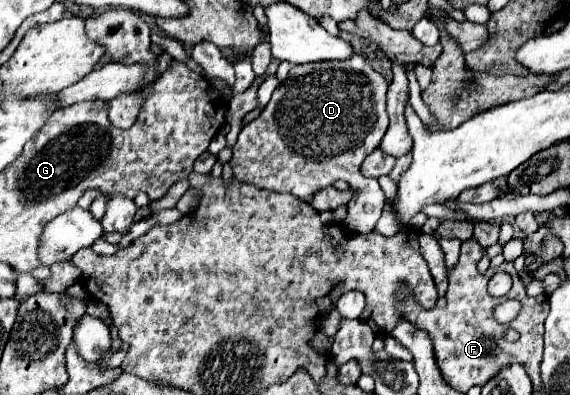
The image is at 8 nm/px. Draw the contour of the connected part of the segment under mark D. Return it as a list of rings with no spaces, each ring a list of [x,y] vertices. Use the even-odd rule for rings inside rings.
[[[361,53],[335,63],[293,65],[287,81],[273,91],[269,105],[241,129],[229,163],[233,177],[259,189],[287,191],[307,203],[311,203],[315,191],[343,179],[359,191],[349,201],[345,227],[355,233],[373,231],[385,195],[377,179],[363,177],[359,167],[379,147],[387,131],[385,95],[387,81]]]

